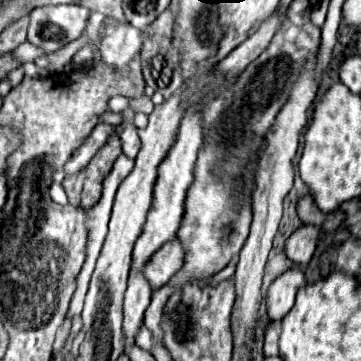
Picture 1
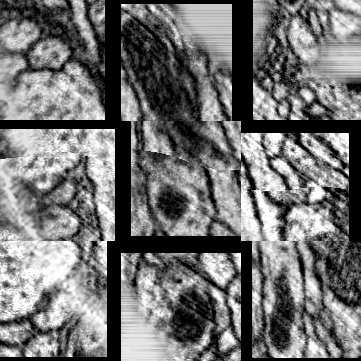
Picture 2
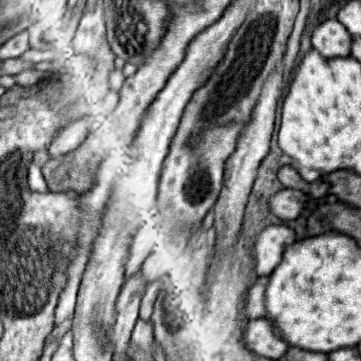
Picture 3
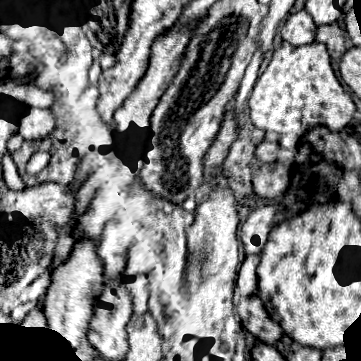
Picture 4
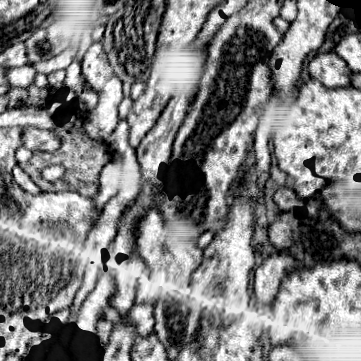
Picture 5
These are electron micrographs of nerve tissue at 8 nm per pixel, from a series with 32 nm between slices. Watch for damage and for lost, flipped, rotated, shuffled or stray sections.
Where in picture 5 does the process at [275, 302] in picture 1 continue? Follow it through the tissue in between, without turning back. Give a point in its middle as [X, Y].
[268, 276]

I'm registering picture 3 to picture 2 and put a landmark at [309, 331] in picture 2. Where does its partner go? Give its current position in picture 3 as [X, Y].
[68, 344]

